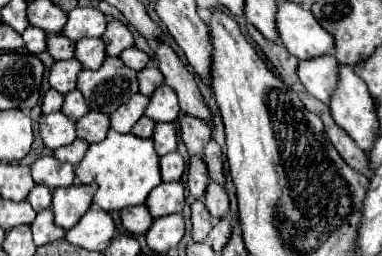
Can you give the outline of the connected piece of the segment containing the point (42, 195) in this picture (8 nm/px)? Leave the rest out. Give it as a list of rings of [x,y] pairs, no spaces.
[[[35,185],[27,197],[27,201],[31,203],[31,207],[35,207],[37,213],[51,207],[51,199],[53,199],[53,191],[49,187],[43,187],[43,185]]]

